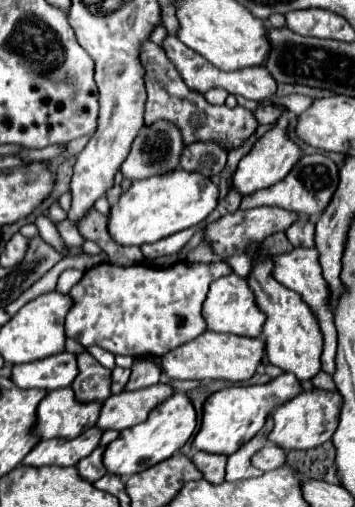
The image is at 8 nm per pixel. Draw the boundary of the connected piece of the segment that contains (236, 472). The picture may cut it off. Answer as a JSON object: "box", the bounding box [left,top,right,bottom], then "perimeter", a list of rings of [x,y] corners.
{"box":[226,430,270,482],"perimeter":[[[260,430],[250,442],[246,442],[240,450],[236,450],[232,456],[228,456],[228,466],[226,466],[226,480],[228,482],[238,482],[238,480],[246,480],[252,476],[260,476],[262,472],[258,468],[254,468],[252,464],[248,464],[252,460],[252,456],[262,450],[266,444],[270,444],[268,440],[268,432]]]}

